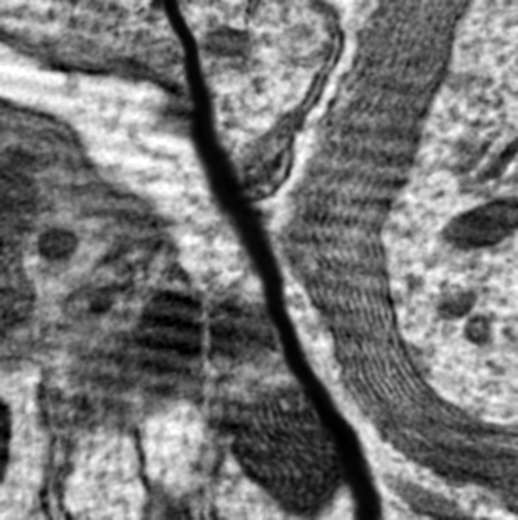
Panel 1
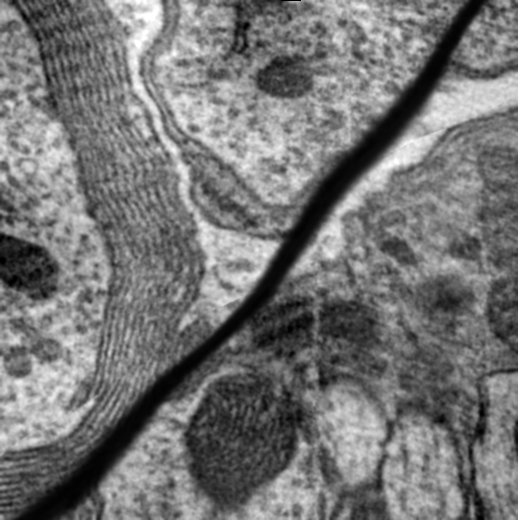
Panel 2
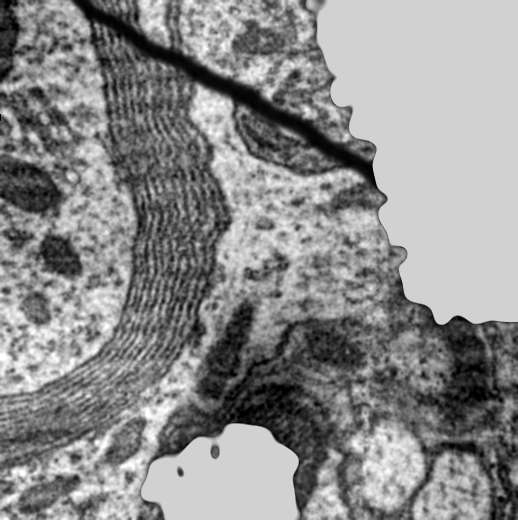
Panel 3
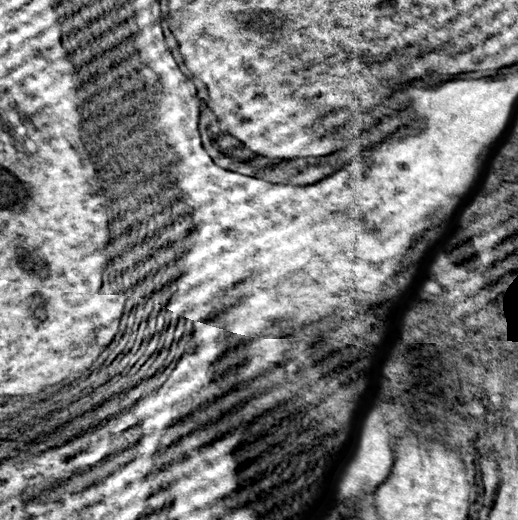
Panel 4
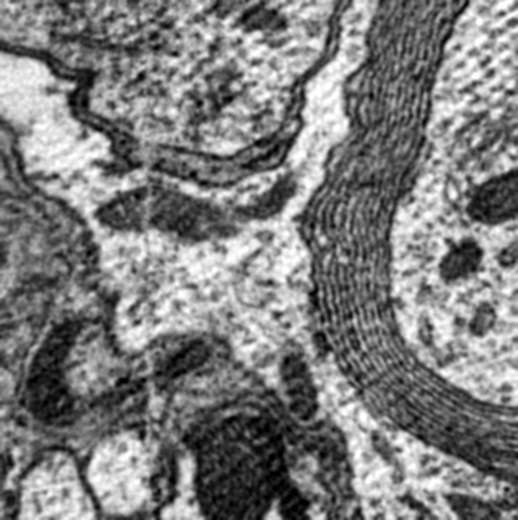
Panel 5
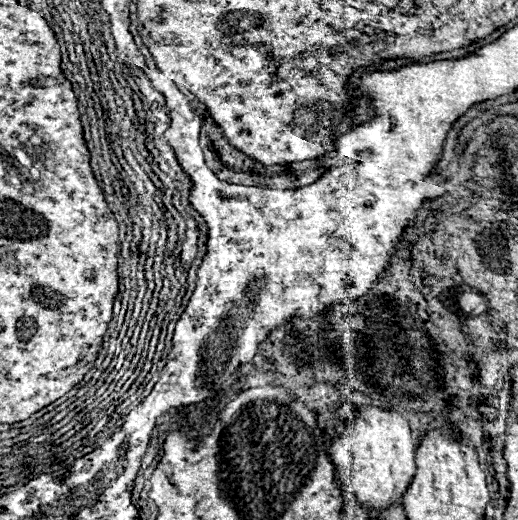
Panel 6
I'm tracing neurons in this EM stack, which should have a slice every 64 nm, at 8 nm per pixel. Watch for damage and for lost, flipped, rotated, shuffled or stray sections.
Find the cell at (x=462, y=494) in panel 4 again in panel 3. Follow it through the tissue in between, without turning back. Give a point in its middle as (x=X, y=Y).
(x=451, y=516)

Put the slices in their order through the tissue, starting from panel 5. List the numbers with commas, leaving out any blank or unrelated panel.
5, 3, 4, 6, 1, 2

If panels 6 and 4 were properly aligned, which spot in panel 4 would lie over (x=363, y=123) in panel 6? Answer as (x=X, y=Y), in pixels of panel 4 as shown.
(x=393, y=136)

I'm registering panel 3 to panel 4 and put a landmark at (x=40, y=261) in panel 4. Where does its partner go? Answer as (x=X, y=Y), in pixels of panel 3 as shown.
(x=72, y=263)

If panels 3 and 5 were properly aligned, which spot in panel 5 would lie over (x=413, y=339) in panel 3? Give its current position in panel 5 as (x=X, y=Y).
(x=108, y=344)

